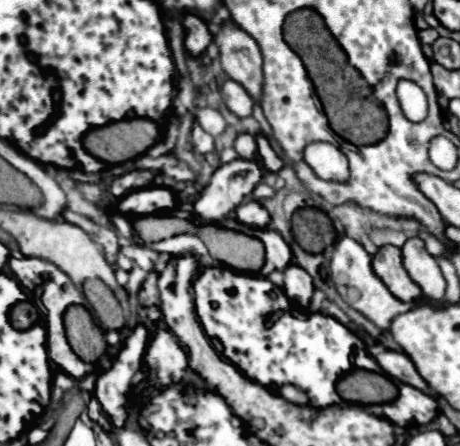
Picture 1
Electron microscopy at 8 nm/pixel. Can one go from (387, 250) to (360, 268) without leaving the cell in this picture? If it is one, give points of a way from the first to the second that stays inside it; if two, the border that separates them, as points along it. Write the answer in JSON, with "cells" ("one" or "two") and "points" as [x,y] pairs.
{"cells":"two","points":[[372,255],[372,269],[382,280],[382,283],[388,287],[390,293],[396,299],[400,299],[400,301],[415,303]]}

